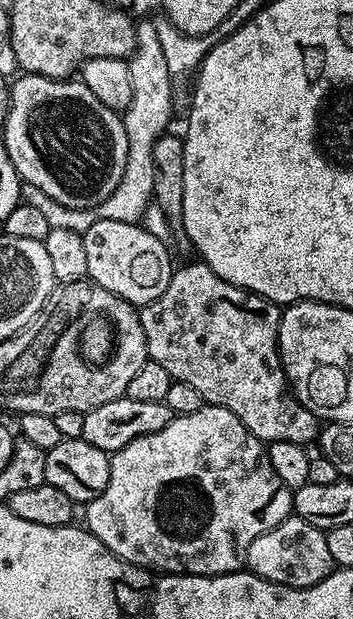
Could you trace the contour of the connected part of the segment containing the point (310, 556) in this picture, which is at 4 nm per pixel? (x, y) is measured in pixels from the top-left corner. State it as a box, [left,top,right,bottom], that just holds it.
[245,514,335,588]

